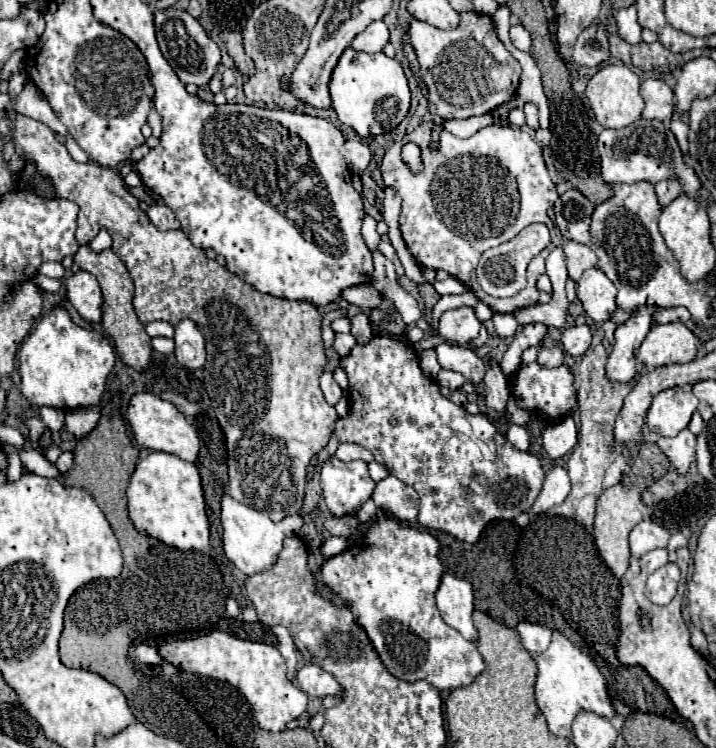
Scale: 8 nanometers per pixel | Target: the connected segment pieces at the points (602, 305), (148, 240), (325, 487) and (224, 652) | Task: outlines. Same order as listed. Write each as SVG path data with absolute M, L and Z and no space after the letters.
M590 268L582 274L576 294L586 310L586 316L598 324L610 320L616 310L616 288L600 268Z
M14 114L14 148L24 162L32 162L36 166L36 172L42 178L52 180L58 198L72 200L80 206L76 230L78 244L86 244L88 238L94 238L100 228L110 232L114 240L114 254L124 262L134 282L134 310L144 324L152 320L164 320L176 326L180 320L192 318L208 338L208 344L214 344L218 354L208 356L218 356L218 362L204 364L204 388L226 436L226 492L238 502L264 512L272 522L280 522L286 516L298 514L304 502L306 468L312 456L328 444L332 428L338 420L334 406L326 404L318 386L326 364L324 344L320 338L322 314L318 308L310 302L262 294L236 274L228 272L228 268L220 266L216 260L208 260L204 250L194 248L182 230L160 232L148 220L146 212L142 212L138 198L126 190L120 174L94 162L76 162L44 122Z
M336 456L322 464L320 484L324 502L336 518L356 514L376 488L376 482L368 474L366 462L342 462Z
M212 630L210 634L198 638L164 642L158 648L158 654L178 670L222 680L238 688L240 694L252 706L254 718L258 720L258 726L262 730L280 732L286 728L288 722L296 720L306 710L308 696L298 686L294 686L294 682L286 678L284 658L272 644L264 642L256 644L250 640L236 638L224 630Z

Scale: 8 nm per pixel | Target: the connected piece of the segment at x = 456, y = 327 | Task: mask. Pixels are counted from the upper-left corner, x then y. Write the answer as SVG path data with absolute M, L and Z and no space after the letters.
M456 308L440 316L438 334L446 338L446 342L452 346L474 350L472 340L478 336L478 332L480 332L480 322L474 316L474 308Z

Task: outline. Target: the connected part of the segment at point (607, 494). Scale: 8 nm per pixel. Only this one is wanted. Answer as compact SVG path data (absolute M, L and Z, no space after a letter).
M614 484L606 488L598 498L596 518L594 518L594 542L602 560L606 562L606 566L612 570L616 578L622 578L624 572L628 570L628 558L630 558L628 534L638 522L644 520L646 512L650 512L650 508L642 504L638 488L626 488L622 484Z

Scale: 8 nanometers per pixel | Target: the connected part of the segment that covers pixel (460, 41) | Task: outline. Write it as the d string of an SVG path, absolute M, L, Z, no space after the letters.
M460 12L456 30L440 30L426 22L410 22L410 44L420 62L428 90L428 110L440 118L470 118L488 114L508 102L518 88L520 64L496 36L488 14Z

